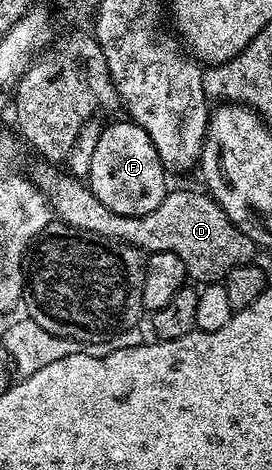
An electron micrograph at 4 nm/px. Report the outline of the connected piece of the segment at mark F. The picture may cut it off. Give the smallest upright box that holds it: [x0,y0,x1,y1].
[88,120,168,216]

